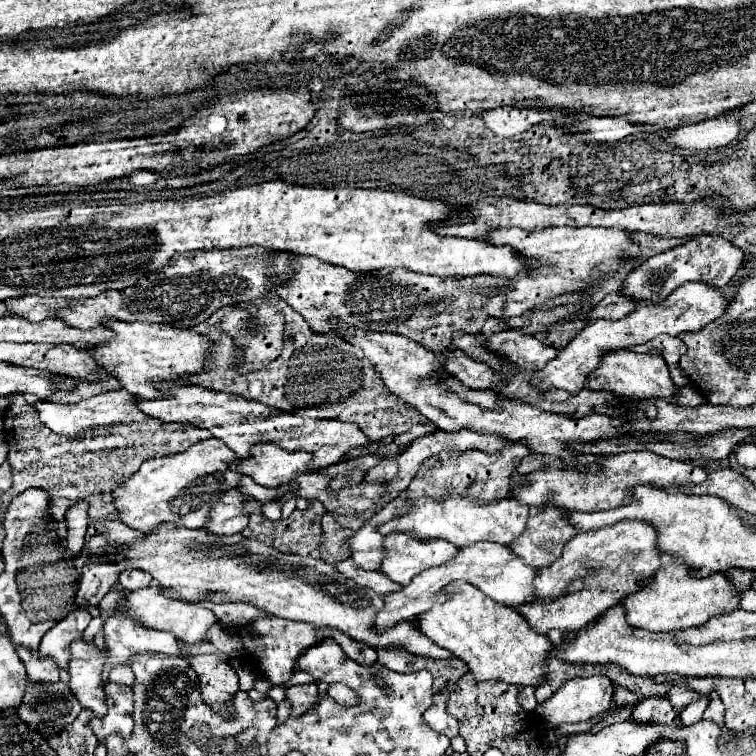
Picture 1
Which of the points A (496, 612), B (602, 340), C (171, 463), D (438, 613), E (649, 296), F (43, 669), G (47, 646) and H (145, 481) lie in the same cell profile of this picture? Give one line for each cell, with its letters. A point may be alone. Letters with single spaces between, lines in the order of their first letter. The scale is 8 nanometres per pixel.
A D
B
C H
E
F
G

